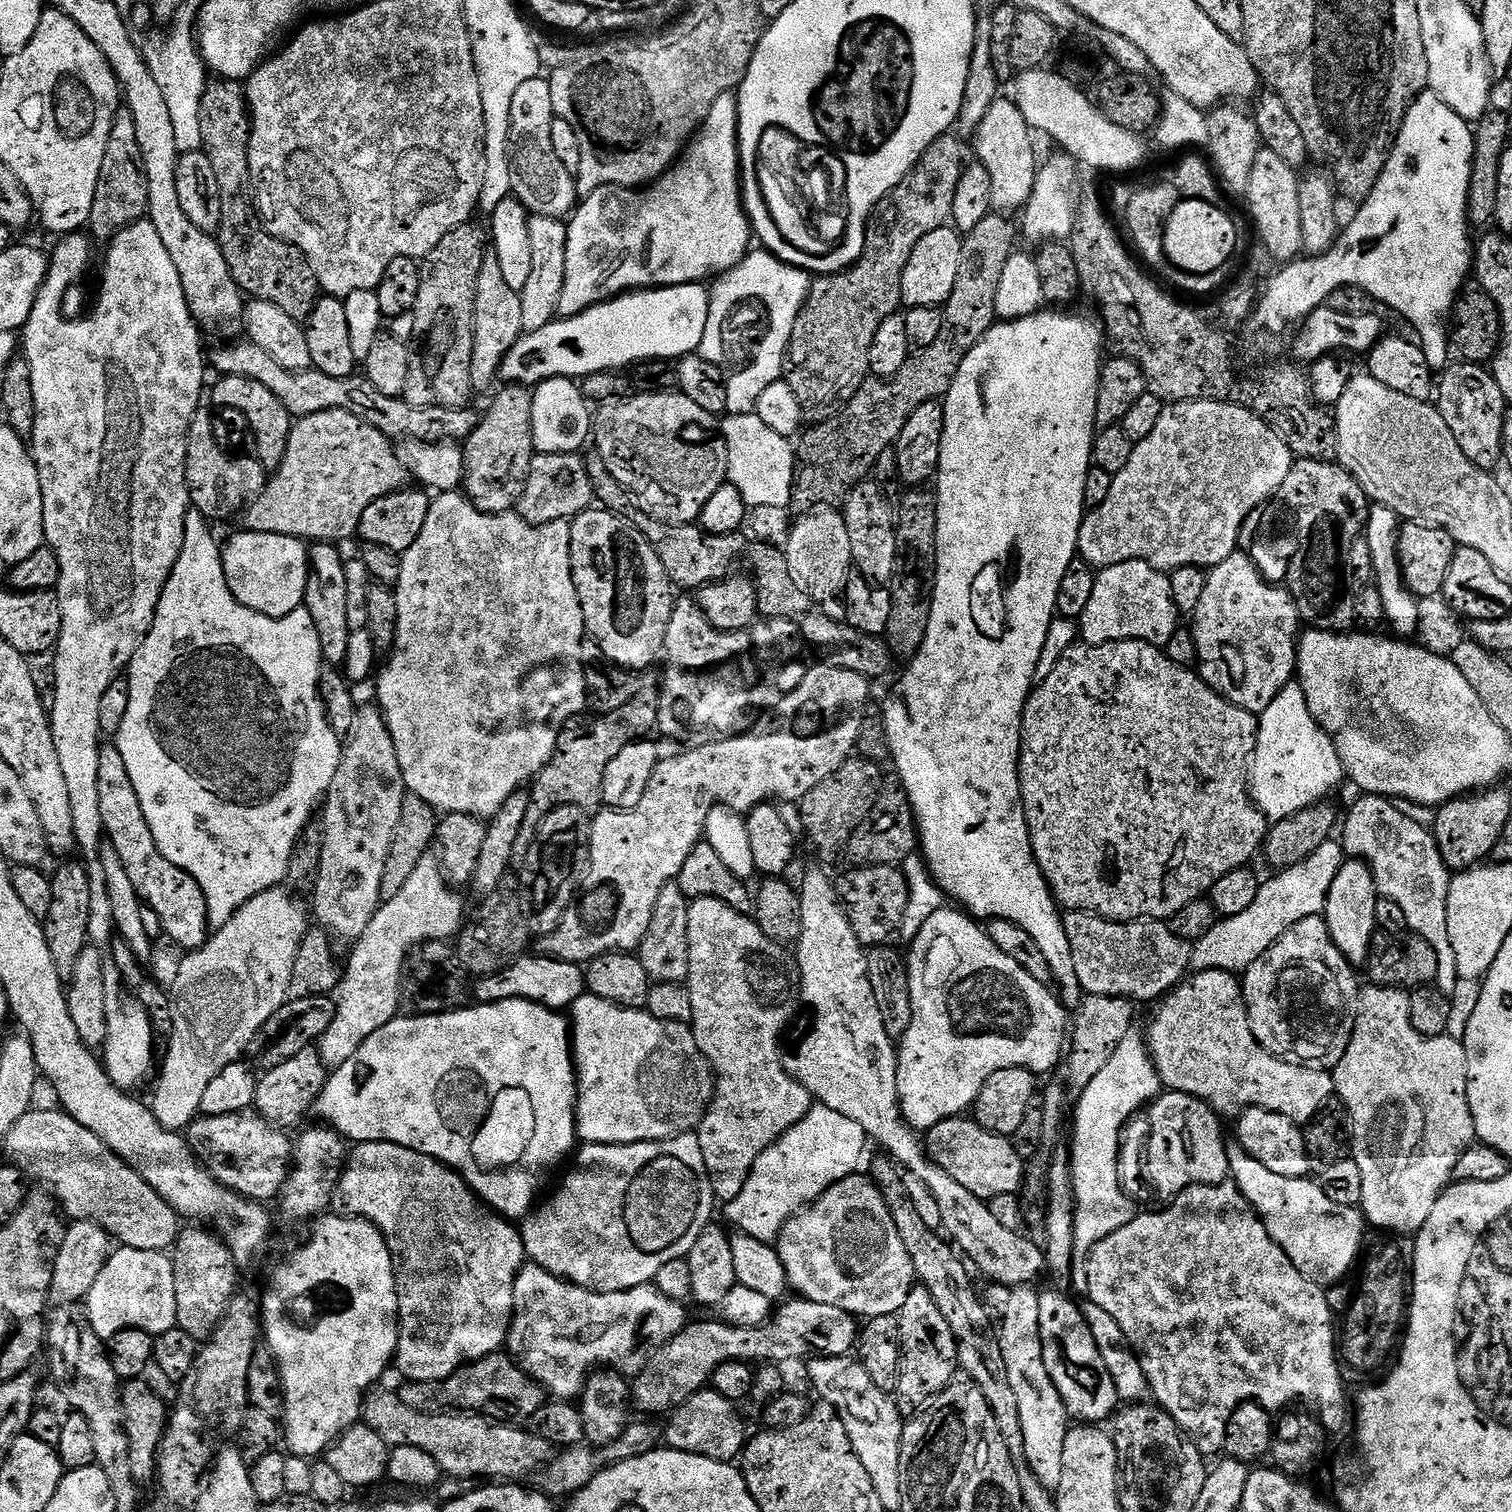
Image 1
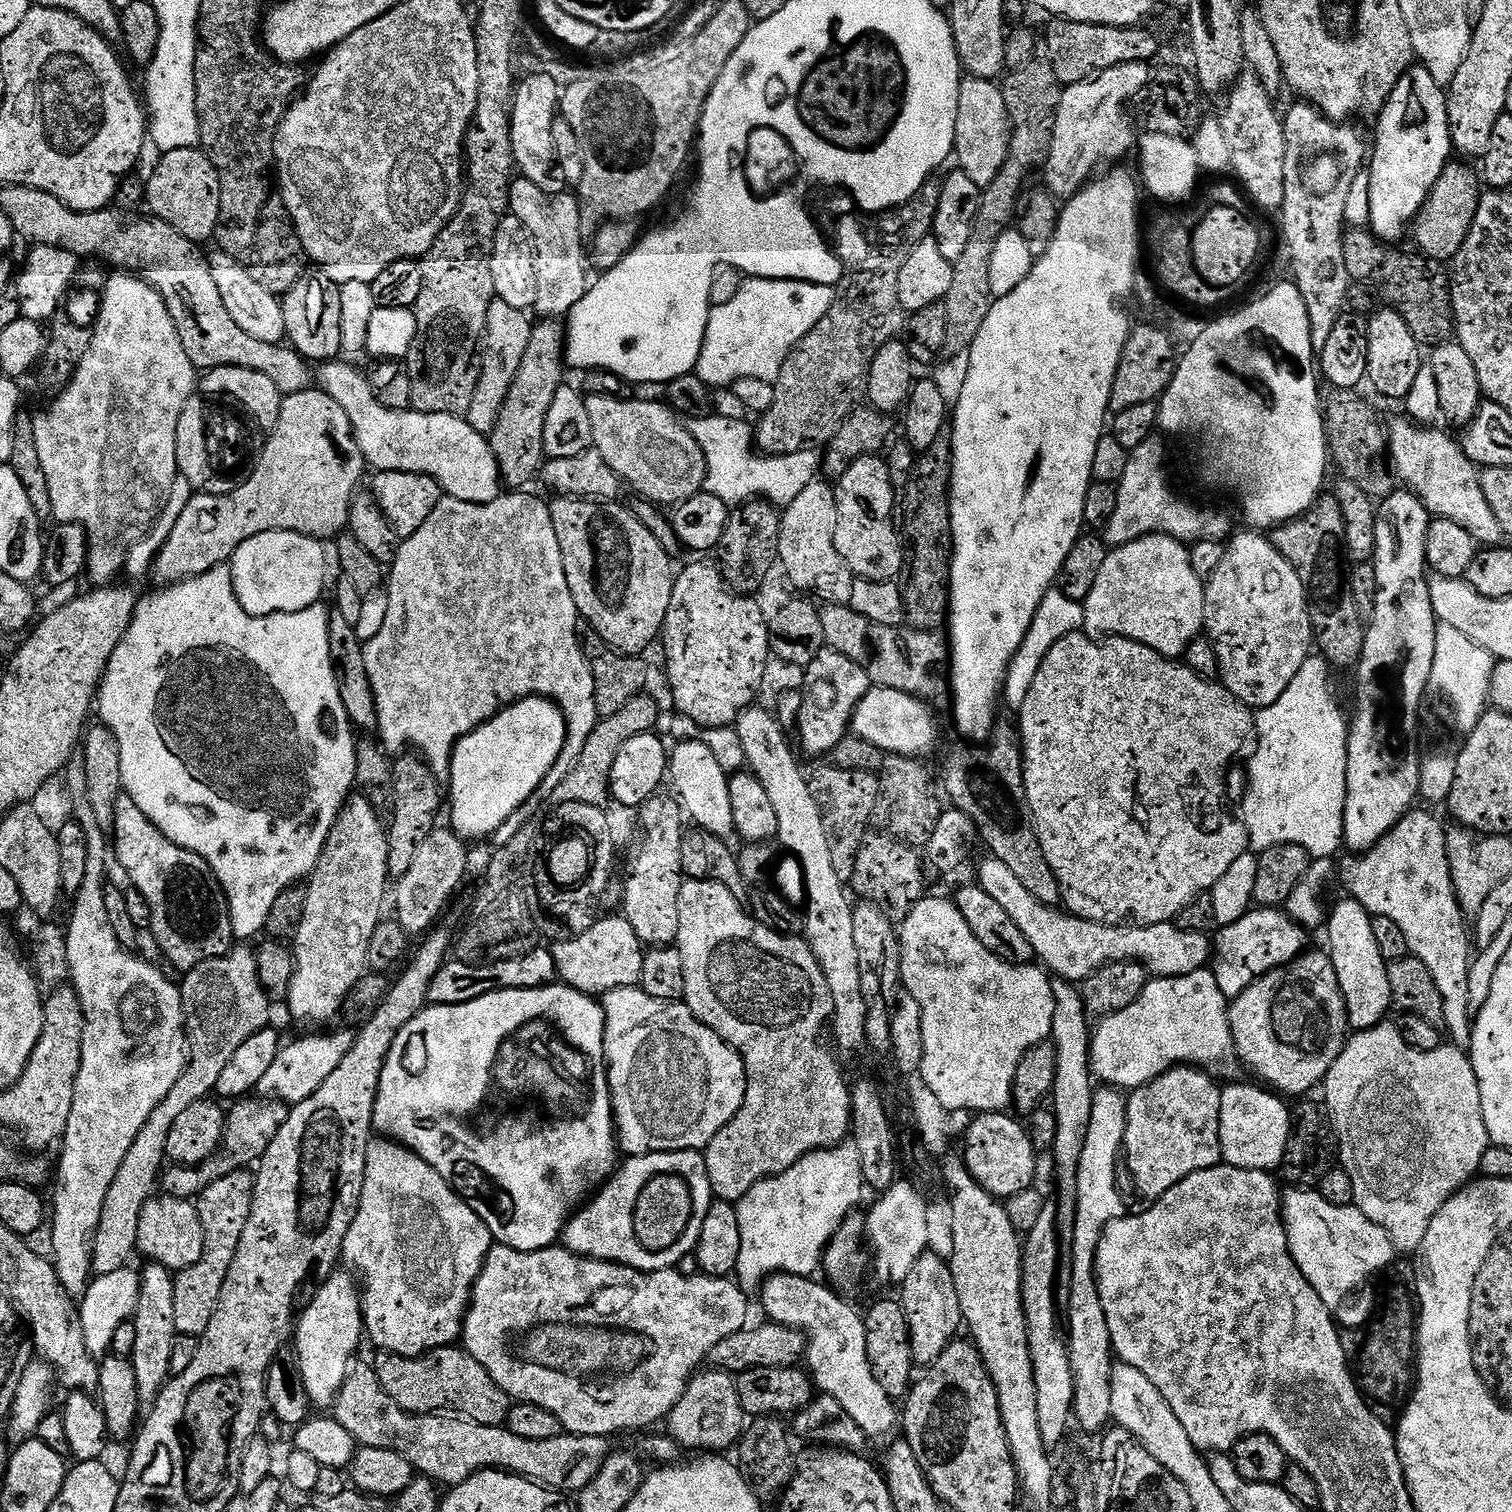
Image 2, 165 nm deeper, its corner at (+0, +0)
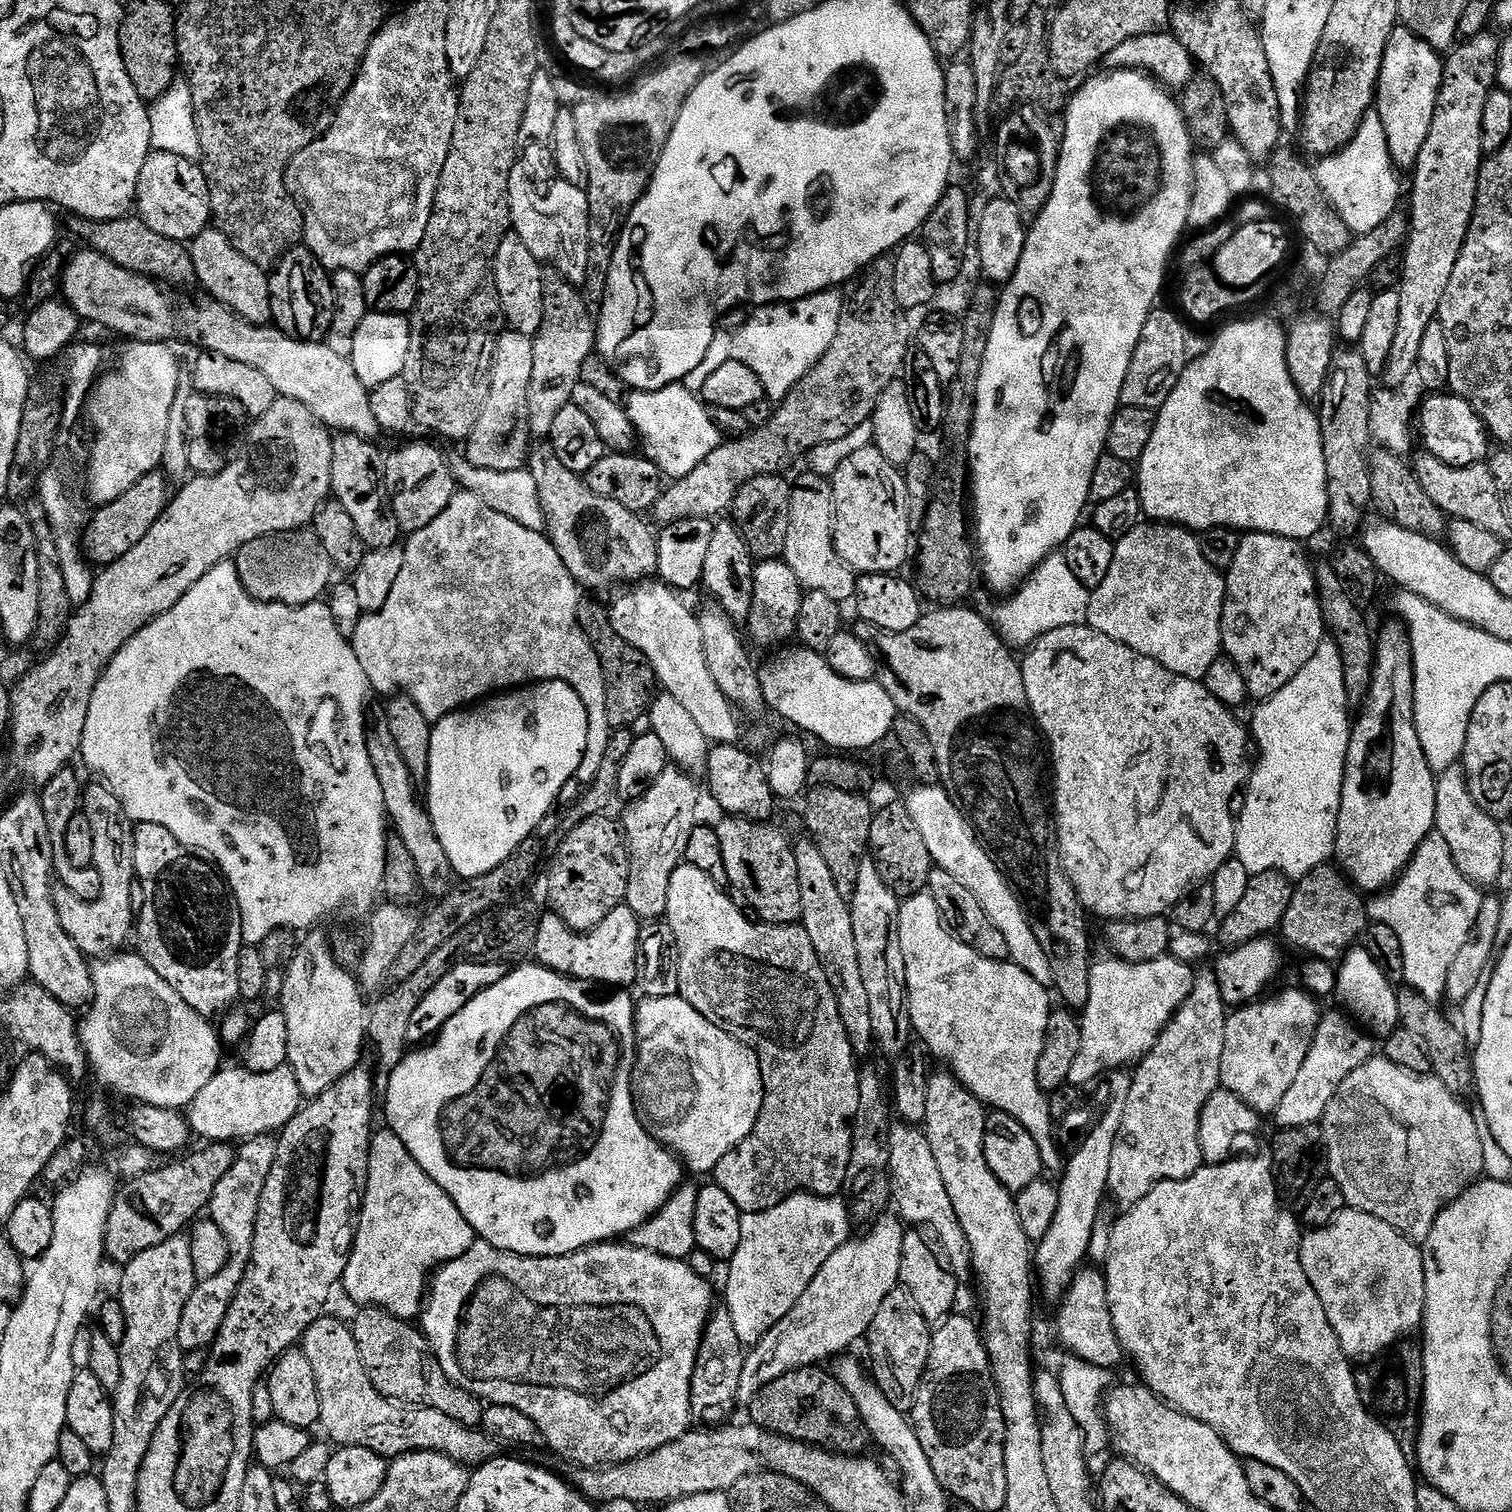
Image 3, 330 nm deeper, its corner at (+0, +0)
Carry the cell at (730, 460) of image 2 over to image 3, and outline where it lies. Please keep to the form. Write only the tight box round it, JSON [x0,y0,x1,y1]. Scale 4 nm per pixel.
[626,383,722,481]

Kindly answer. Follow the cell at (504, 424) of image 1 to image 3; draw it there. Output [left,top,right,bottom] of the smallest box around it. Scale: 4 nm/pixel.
[530,279,597,437]

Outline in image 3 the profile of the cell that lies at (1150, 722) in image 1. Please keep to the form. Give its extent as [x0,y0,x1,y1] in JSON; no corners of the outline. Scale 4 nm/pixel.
[1020,623,1250,922]

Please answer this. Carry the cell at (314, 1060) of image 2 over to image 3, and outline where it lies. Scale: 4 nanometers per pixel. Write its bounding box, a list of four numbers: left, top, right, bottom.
[186,1066,302,1142]

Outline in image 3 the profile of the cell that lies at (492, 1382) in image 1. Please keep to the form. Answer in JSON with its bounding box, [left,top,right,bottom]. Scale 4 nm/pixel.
[350,1306,485,1429]

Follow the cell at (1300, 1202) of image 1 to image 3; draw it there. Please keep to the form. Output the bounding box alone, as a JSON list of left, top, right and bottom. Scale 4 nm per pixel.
[1300,1207,1426,1360]

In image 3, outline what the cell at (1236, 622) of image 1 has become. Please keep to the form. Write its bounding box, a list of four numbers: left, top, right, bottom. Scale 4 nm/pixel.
[1222,532,1326,702]

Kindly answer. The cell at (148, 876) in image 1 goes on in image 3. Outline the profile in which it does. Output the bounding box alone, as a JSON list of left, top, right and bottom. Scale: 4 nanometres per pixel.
[134,824,245,1018]

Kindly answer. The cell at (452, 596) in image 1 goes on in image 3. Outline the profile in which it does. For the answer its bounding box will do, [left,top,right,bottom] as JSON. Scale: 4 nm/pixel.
[350,491,614,786]

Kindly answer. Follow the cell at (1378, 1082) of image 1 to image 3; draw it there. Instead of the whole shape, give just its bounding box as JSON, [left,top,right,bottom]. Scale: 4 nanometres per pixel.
[1322,1058,1484,1242]

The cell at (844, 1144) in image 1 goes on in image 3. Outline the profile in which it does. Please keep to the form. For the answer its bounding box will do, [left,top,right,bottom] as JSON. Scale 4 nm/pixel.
[724,1192,854,1346]

